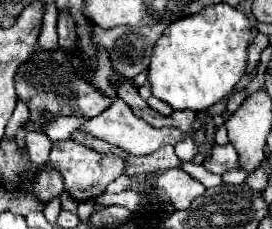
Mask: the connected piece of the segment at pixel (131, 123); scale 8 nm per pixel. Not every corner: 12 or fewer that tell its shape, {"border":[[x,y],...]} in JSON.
{"border":[[114,100],[80,130],[128,154],[152,154],[180,140]]}

